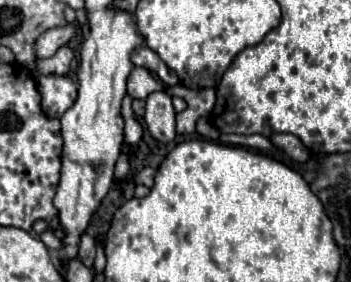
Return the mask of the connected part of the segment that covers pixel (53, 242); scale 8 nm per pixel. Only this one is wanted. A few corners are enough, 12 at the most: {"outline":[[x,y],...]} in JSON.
{"outline":[[48,230],[40,239],[51,252],[62,248],[62,241]]}

